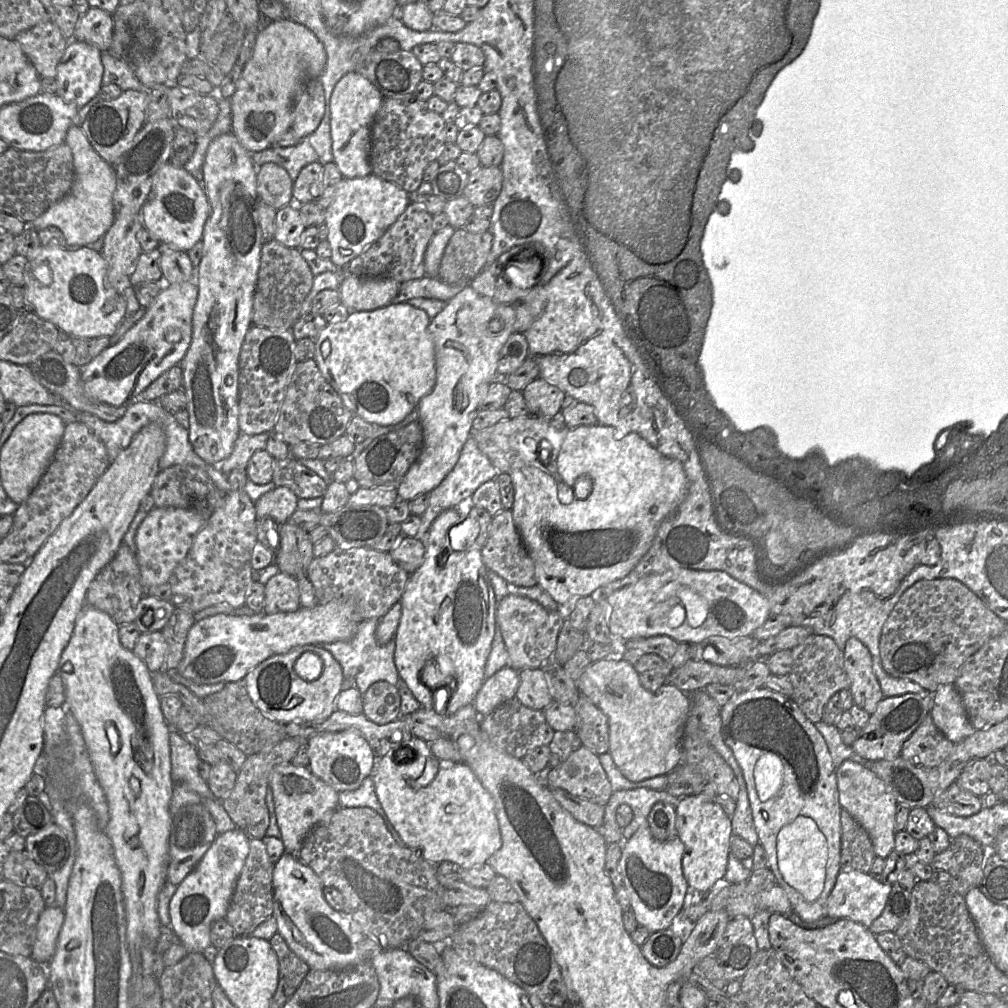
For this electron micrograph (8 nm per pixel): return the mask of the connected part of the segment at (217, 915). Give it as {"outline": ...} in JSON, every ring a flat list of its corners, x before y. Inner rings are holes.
{"outline":[[236,827,218,834,195,868,177,886,169,905,171,927,188,953,202,953,212,945,211,926,216,920,225,918,249,850,250,837,242,829]]}

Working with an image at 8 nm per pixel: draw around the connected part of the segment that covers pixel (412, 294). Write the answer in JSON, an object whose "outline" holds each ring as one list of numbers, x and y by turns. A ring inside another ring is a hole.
{"outline":[[424,276,401,283,399,293,392,303,406,302,412,298,429,298,448,302,466,285,467,283,450,285,439,278]]}

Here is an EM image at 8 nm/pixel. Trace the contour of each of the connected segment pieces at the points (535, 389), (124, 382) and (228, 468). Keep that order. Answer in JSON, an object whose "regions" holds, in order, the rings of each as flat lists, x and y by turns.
{"regions":[[[538,377,521,392,530,415,546,420,560,419,566,395,558,387]],[[190,280,190,281,186,281,186,282,183,282,183,283,179,283,179,284,173,284,173,285,168,285,168,286,164,286,164,288,161,290,161,292,157,295,157,297,155,298,155,300,153,301,153,303,146,309,143,317,129,330,126,332,126,334,121,338,121,340,112,345,112,346,109,346,108,348,104,349,99,355,97,355,90,363,88,363,86,366,84,366,83,368,81,368,81,379,82,379,82,383,83,383,83,387,84,387,84,390,85,390,85,393,92,399,98,401,98,402,101,402,101,403,105,403,105,404,109,404,109,405,112,405,112,406,123,406,123,405,129,405,130,403,133,403,134,400,137,400,138,401,145,401,145,400,140,400,140,394,152,383,154,382,161,374,163,374,165,371,167,371,168,369,170,369,171,367,173,366,176,366,178,364,181,363,182,359,184,358,184,356,186,355,188,349,189,349,189,346,190,346,190,343,191,343,191,340,192,340,192,315,193,315,193,311,194,311,194,307,195,307,195,304,196,304,196,301,197,301,197,297,198,297,198,287,196,285,196,281,194,280]],[[239,433,232,453,219,464,221,472,228,476,233,470,246,470,252,455,260,450,265,450,269,433,246,435]]]}

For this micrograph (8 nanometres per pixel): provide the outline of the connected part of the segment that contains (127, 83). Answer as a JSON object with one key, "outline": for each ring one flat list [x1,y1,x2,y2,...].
{"outline":[[109,51,102,52,104,72,102,85,116,84,122,91,147,90,136,77,131,65,124,59,114,56]]}

